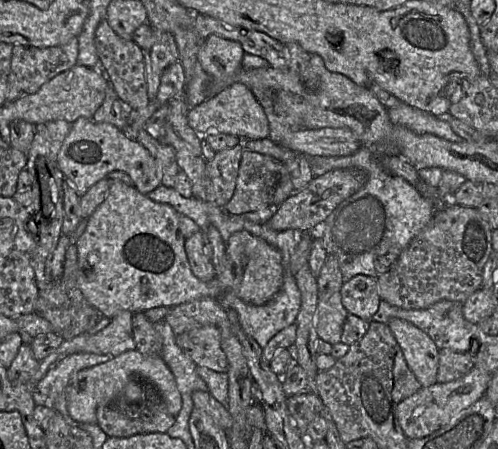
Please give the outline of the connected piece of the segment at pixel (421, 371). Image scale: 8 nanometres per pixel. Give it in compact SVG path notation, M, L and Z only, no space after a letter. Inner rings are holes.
M391 318L387 325L422 387L437 383L439 349L429 335L401 318Z

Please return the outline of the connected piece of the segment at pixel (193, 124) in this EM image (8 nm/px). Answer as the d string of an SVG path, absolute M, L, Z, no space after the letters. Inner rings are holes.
M234 83L198 106L190 108L188 121L189 126L200 136L209 132L220 132L242 140L258 140L269 135L269 123L262 107L242 83Z

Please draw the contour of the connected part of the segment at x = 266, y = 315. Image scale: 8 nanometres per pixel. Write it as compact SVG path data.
M282 254L281 256L283 265L283 284L277 295L266 304L260 306L248 304L235 296L232 292L226 292L220 298L216 299L225 310L233 309L237 312L239 323L243 331L248 336L252 337L262 349L266 347L270 339L278 332L291 324L296 323L301 307L301 293L291 270L285 270L285 268L287 268L285 255Z

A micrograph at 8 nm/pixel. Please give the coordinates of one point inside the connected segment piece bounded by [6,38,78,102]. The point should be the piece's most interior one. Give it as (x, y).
(31, 67)

